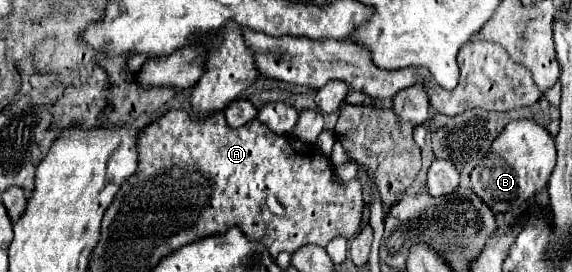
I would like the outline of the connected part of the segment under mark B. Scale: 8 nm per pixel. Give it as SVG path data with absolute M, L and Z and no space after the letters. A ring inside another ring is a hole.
M514 120L506 124L500 136L492 142L490 152L478 162L470 174L474 194L494 212L514 212L522 202L542 190L556 164L554 138L534 120Z

